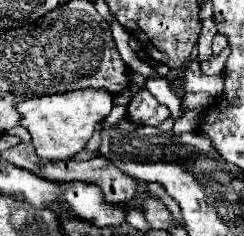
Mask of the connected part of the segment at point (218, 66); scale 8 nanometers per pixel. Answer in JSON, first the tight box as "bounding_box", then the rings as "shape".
{"bounding_box":[200,54,226,76],"shape":[[[220,54],[220,56],[216,56],[216,58],[208,60],[208,62],[202,62],[202,64],[200,64],[200,70],[202,70],[206,76],[216,76],[216,74],[222,74],[224,64],[226,64],[226,56]]]}

